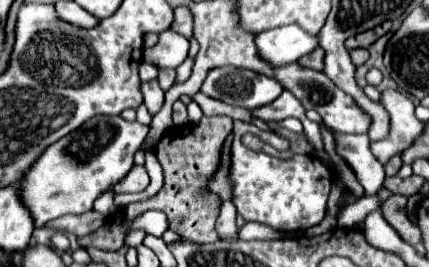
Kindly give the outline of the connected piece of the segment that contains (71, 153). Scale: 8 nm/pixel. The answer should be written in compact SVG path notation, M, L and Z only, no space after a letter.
M97 115L85 121L81 129L45 149L43 157L19 181L23 203L31 209L37 227L63 215L81 215L93 209L95 199L121 181L133 167L133 155L143 145L149 125L125 121L121 115Z

